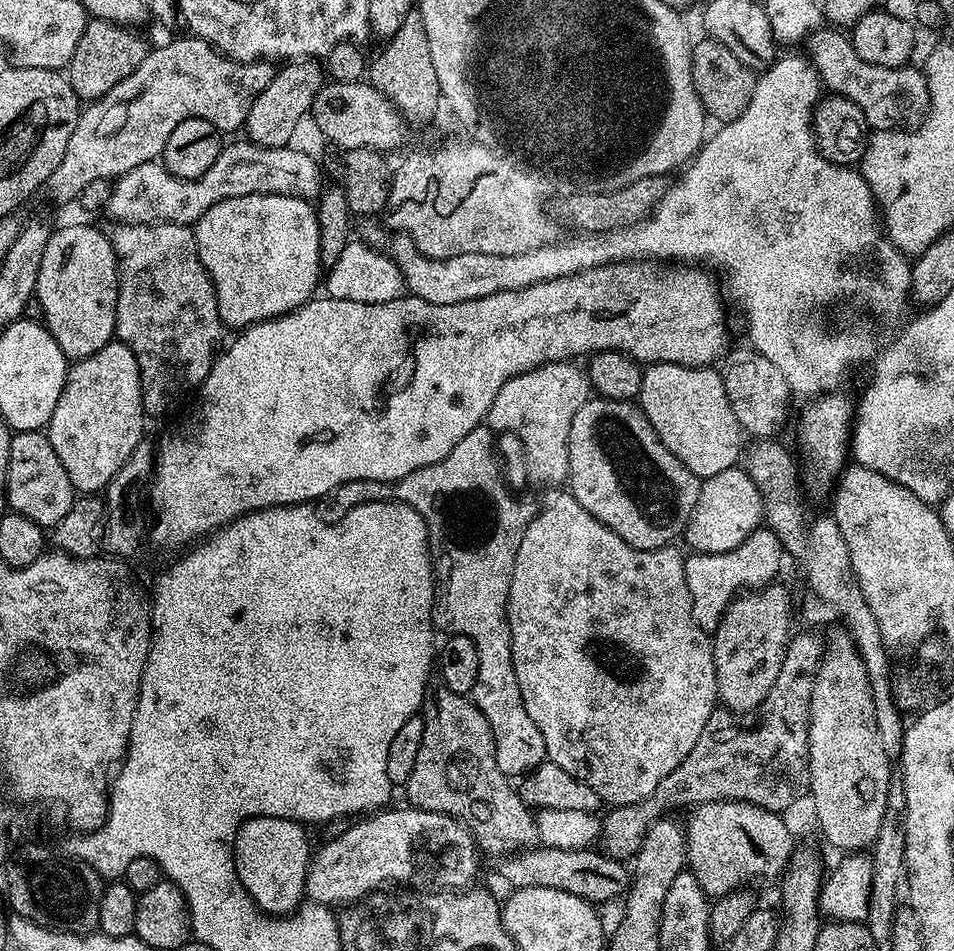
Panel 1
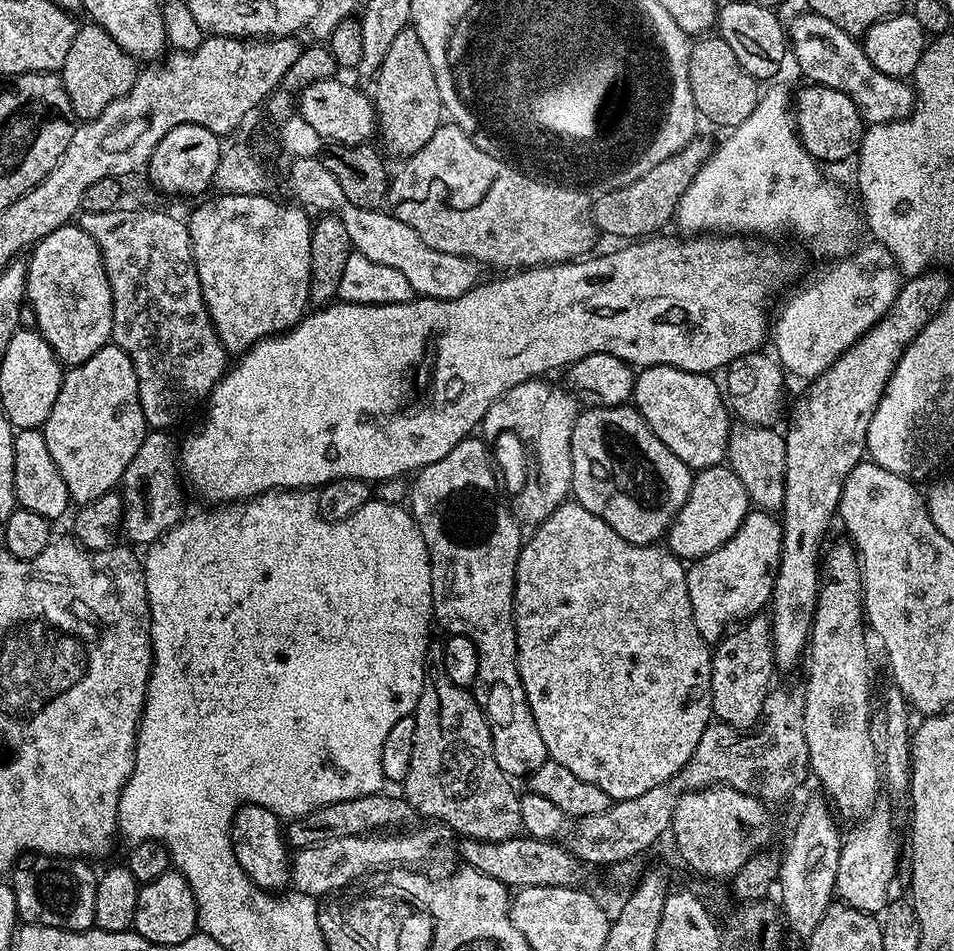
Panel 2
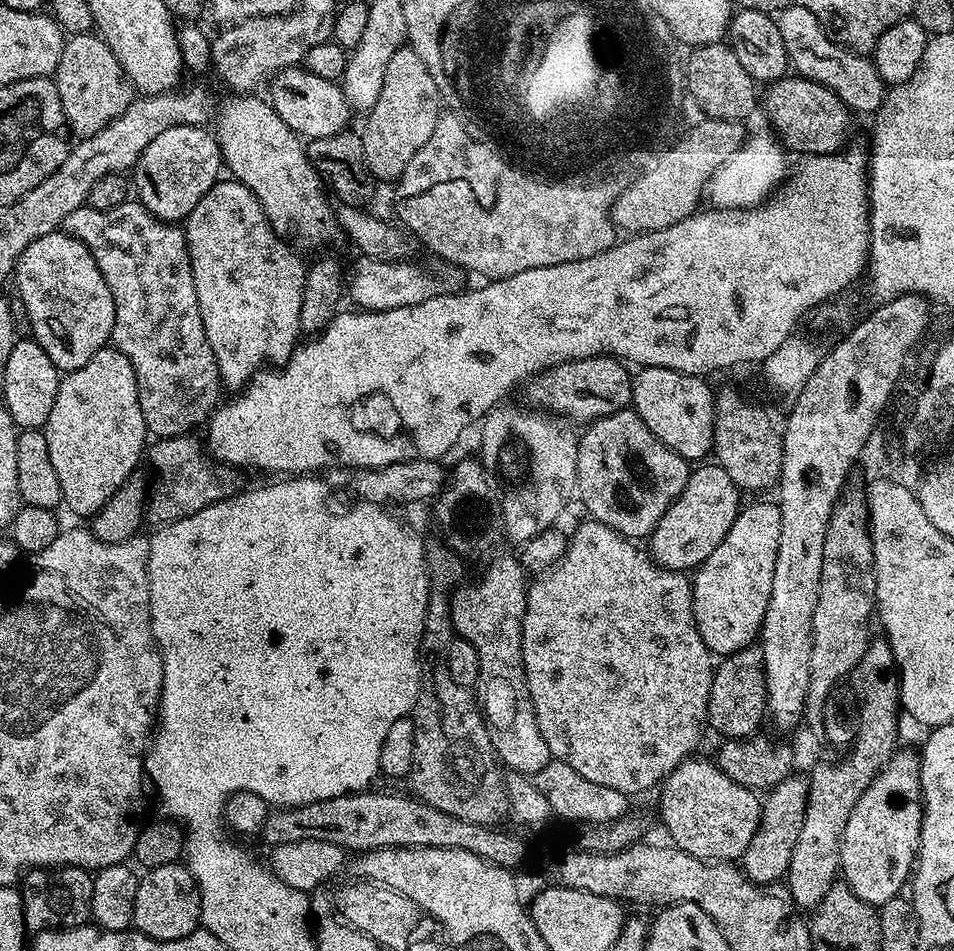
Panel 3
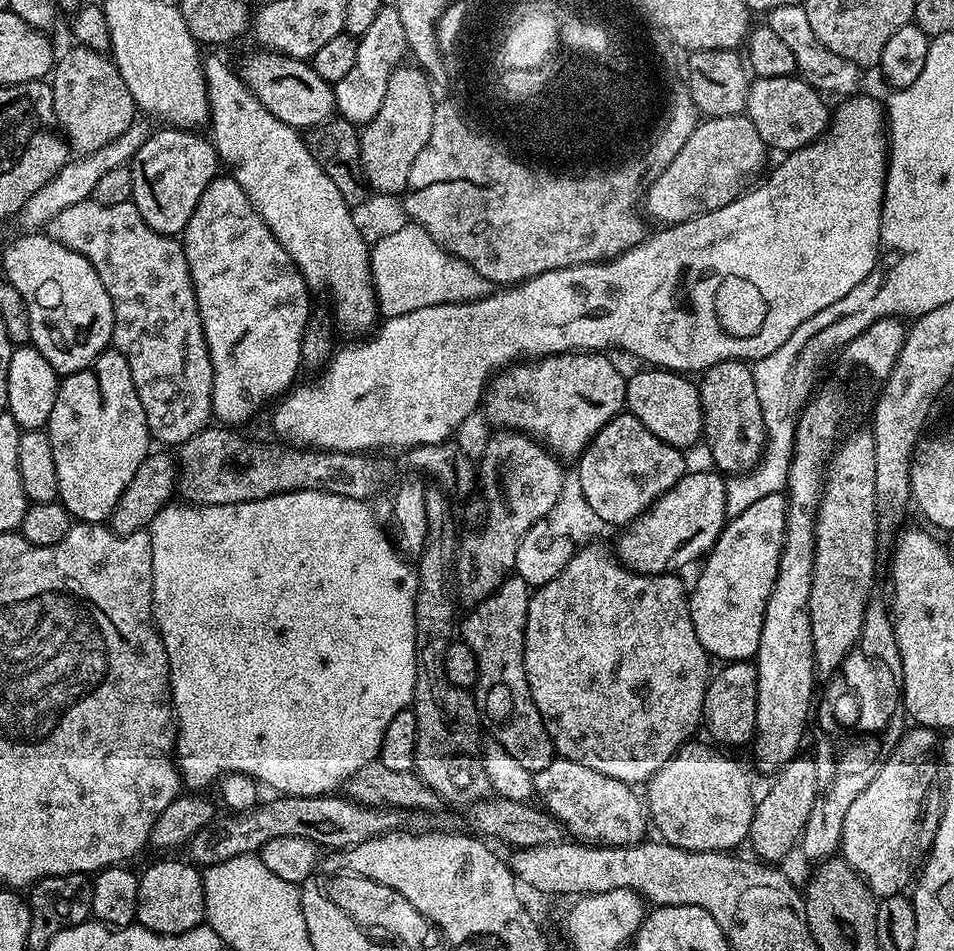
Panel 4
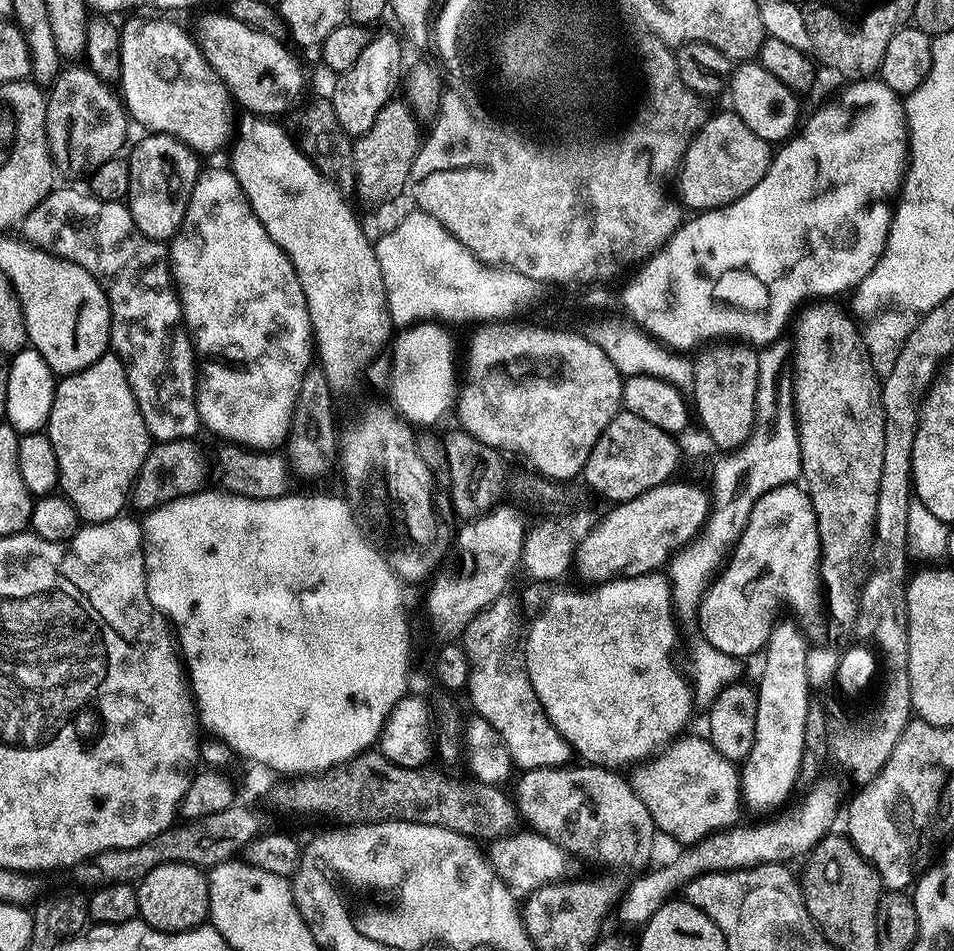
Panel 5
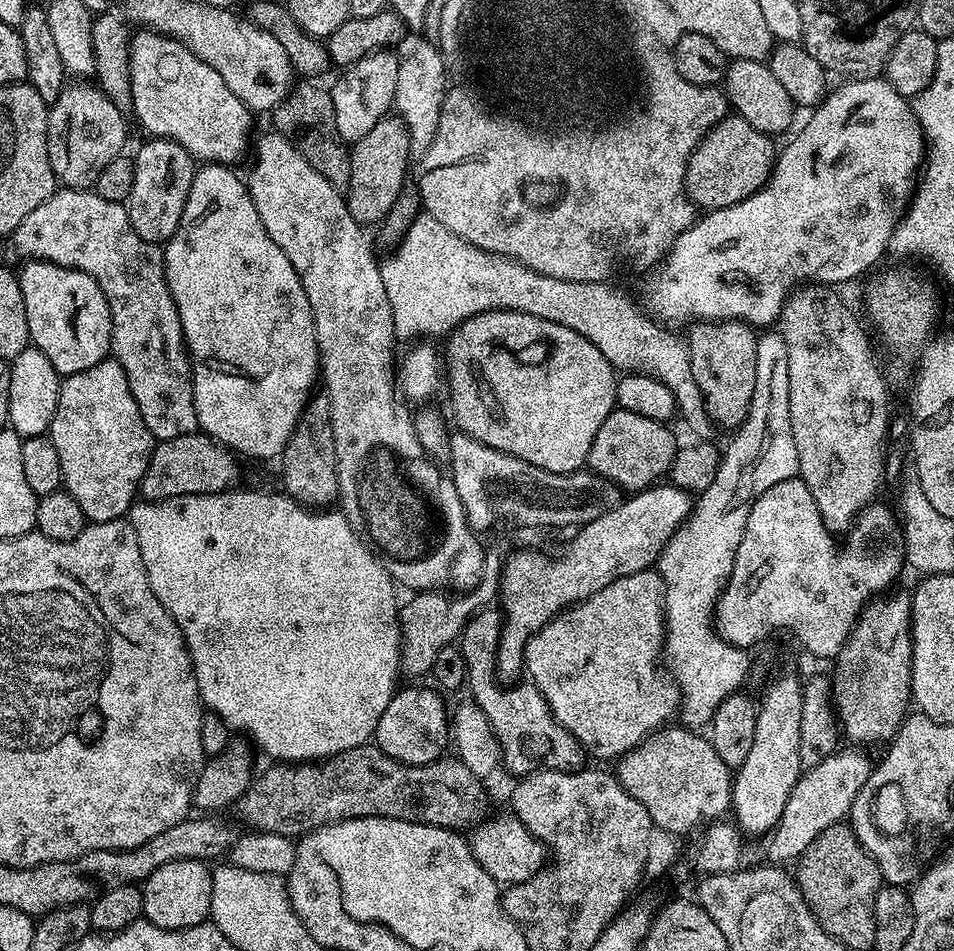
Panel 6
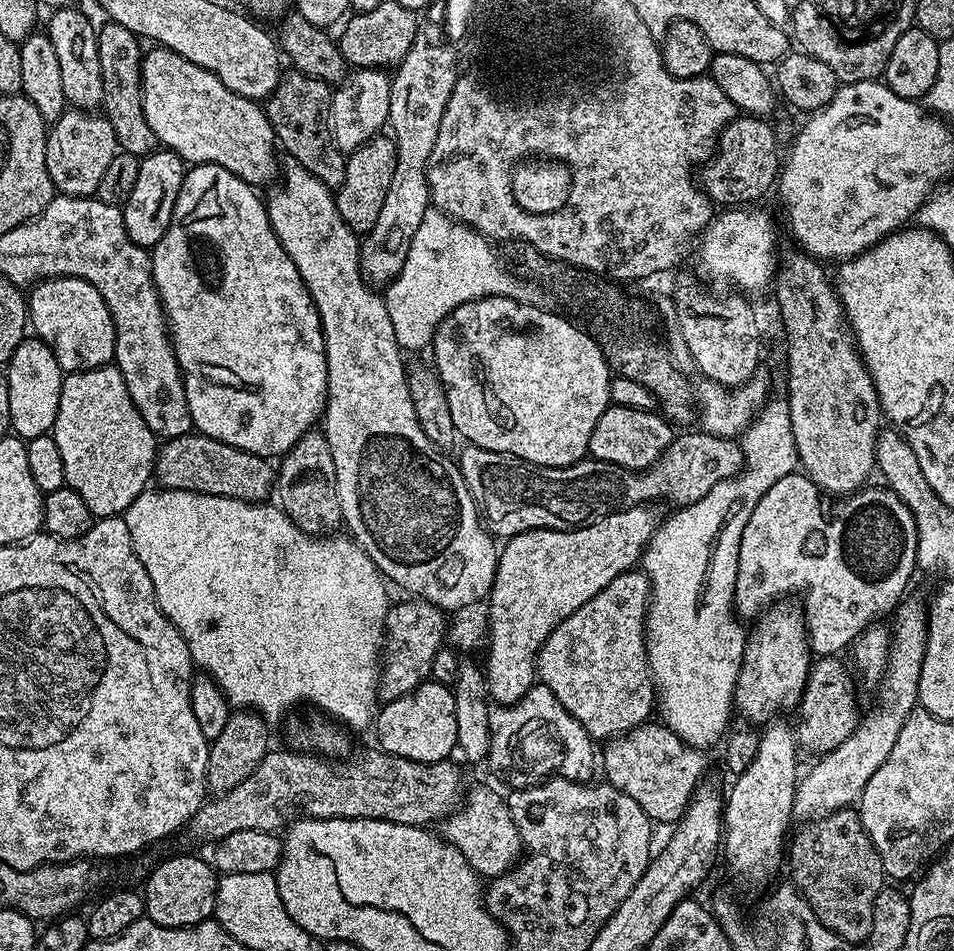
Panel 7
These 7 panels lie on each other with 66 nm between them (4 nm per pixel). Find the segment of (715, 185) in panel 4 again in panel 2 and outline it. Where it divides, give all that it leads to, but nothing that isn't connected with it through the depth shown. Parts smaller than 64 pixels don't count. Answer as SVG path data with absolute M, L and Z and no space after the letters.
M697 138L692 140L678 154L666 158L666 162L658 162L650 170L650 174L642 174L638 182L630 182L630 186L622 186L598 198L592 210L592 221L597 229L608 236L621 236L621 241L632 242L637 238L647 238L659 233L675 217L676 207L686 194L690 182L698 174L698 170L707 162L714 151L713 141Z

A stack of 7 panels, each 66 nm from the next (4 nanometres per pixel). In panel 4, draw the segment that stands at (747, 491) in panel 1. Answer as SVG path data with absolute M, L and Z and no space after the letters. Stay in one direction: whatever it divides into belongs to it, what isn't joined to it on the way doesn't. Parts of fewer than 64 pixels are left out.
M685 471L684 476L662 498L652 503L637 520L632 521L623 529L624 532L614 543L614 552L625 568L634 572L643 572L645 576L662 576L676 574L687 564L692 564L696 559L707 557L716 539L722 534L724 525L729 519L726 510L726 480L719 471L692 472Z

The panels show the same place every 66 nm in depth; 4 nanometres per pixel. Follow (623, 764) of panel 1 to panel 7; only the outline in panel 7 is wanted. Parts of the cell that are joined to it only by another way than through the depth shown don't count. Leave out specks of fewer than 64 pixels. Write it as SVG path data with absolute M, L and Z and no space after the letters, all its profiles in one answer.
M643 571L618 574L586 606L574 610L553 630L536 655L538 680L562 702L596 742L623 736L653 715L657 703L648 670L646 617L652 587Z

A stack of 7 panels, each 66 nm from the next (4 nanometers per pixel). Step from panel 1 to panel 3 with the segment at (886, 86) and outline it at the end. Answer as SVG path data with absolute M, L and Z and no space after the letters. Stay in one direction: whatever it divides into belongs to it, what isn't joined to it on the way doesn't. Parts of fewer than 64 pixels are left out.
M794 2L788 8L781 8L775 21L786 46L789 65L799 75L834 90L834 94L838 94L838 98L842 98L844 105L853 113L879 112L886 85L867 55L851 52L843 44L837 44L803 3Z

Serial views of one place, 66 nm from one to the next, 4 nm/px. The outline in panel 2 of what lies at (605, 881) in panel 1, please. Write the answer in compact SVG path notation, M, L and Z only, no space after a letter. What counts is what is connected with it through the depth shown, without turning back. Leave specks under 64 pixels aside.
M521 834L510 838L509 840L499 840L498 842L490 842L489 840L472 840L464 838L459 841L460 856L465 865L474 870L478 870L482 874L486 874L490 878L498 878L498 882L507 884L509 889L519 890L529 888L530 886L558 886L559 888L578 888L585 882L584 872L586 865L578 858L574 858L574 854L570 854L564 848L563 843L556 840L535 840L533 836Z

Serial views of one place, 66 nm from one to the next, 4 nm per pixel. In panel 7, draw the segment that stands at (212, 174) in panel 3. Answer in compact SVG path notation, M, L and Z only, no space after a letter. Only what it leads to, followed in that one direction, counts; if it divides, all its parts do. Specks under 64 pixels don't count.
M157 150L141 159L134 190L130 190L128 199L122 205L126 234L130 234L138 246L151 250L160 241L162 234L166 234L174 214L174 202L178 202L178 194L182 190L185 171L186 162L177 152Z

